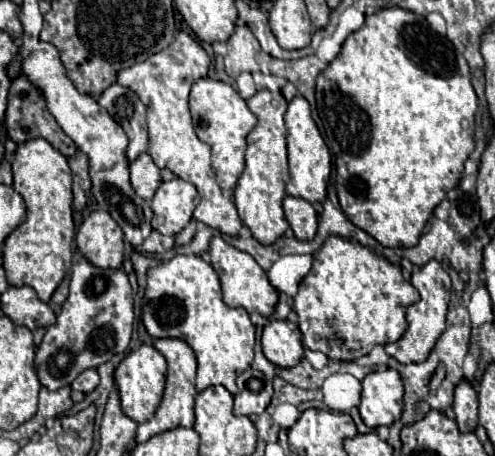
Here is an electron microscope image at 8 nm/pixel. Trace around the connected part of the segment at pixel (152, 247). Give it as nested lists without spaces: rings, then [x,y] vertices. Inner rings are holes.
[[[151,232],[149,238],[141,244],[141,252],[145,254],[163,254],[175,246],[175,240],[171,236],[165,236],[161,232]]]

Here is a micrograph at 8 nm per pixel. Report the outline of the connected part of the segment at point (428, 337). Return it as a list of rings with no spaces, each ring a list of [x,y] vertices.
[[[429,260],[425,266],[413,270],[411,284],[419,290],[421,300],[407,308],[407,330],[405,330],[405,334],[397,342],[385,346],[387,354],[393,356],[395,360],[399,360],[401,364],[427,360],[427,356],[433,350],[437,338],[443,334],[443,330],[445,330],[445,316],[447,316],[447,304],[449,304],[451,278],[441,268],[441,264],[437,260]]]

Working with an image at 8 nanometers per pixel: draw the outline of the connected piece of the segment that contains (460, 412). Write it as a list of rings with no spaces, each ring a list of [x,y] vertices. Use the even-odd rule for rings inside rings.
[[[463,380],[461,384],[457,384],[455,388],[455,402],[453,402],[453,410],[455,410],[455,422],[459,426],[459,432],[473,432],[477,428],[477,392],[473,390],[473,386]]]

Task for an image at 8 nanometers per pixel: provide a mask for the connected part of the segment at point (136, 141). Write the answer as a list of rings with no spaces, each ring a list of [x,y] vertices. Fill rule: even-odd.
[[[121,84],[109,86],[97,100],[125,130],[129,136],[127,158],[133,162],[141,152],[147,150],[147,124],[145,124],[145,106],[139,96]]]

